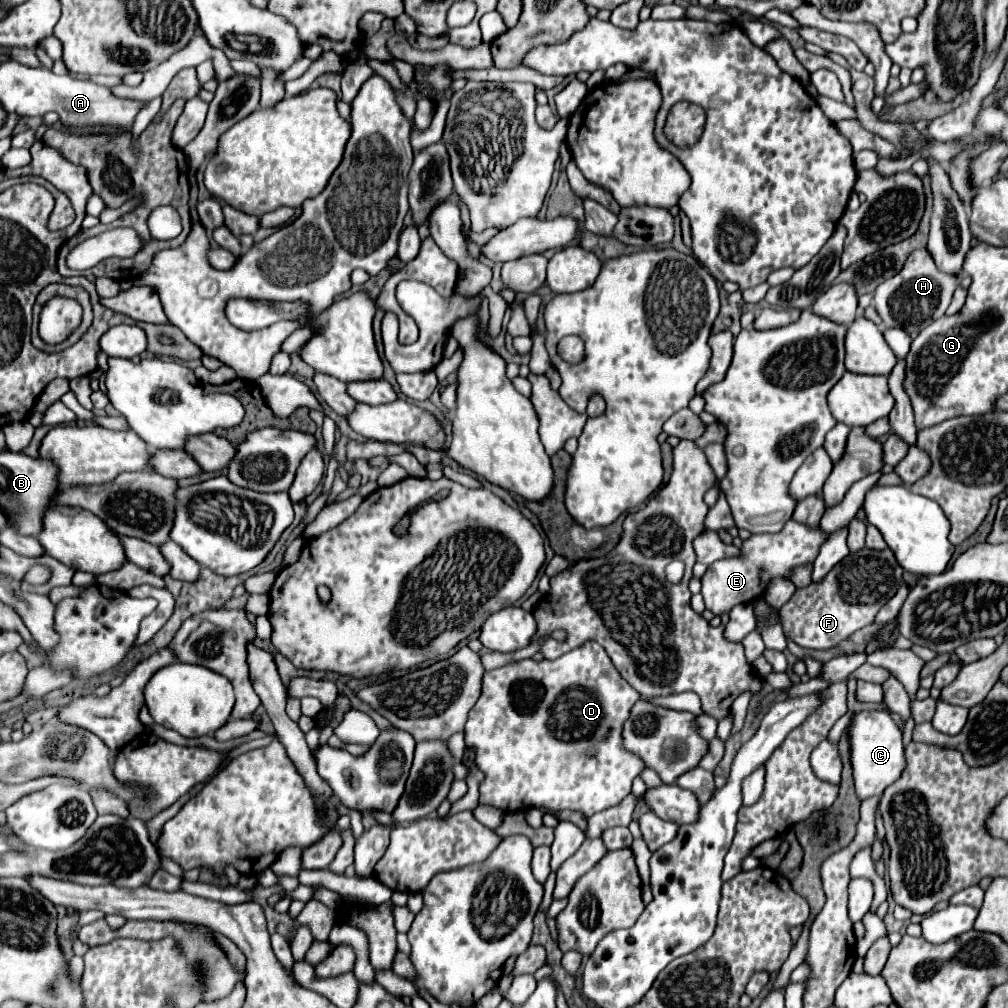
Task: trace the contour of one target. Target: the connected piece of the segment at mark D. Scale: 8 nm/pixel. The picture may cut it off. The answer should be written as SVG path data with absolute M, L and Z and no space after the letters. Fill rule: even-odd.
M588 640L556 660L520 660L486 672L482 696L470 710L464 730L466 746L476 750L476 766L484 772L480 804L490 804L504 812L528 810L530 806L546 806L550 810L568 808L580 810L586 816L620 804L630 794L632 780L644 770L644 762L620 746L622 724L638 698L640 694L618 674L606 650L596 640Z

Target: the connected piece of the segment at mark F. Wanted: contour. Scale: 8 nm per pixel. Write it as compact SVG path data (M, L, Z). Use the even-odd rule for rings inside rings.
M862 548L860 552L848 554L840 564L836 564L828 576L806 588L794 592L794 596L778 610L784 636L796 642L798 646L826 650L838 646L856 630L874 622L880 604L884 606L902 584L902 568L892 556L892 550L870 550ZM876 598L876 600L870 600Z

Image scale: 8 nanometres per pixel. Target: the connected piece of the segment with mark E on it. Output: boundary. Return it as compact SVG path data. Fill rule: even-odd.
M792 518L778 534L752 534L742 542L740 556L722 558L708 566L706 574L702 576L702 596L706 608L718 616L722 612L730 612L736 604L750 604L762 598L764 590L774 578L790 580L794 568L812 564L820 552L820 544L824 544L826 538L828 534L822 532L820 526L804 526Z

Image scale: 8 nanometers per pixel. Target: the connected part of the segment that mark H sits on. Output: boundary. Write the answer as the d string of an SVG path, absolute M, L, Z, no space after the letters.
M918 248L906 258L902 270L896 276L884 280L876 288L872 306L878 310L884 326L904 328L906 332L912 334L920 332L922 328L944 316L956 286L958 286L958 276L940 272L932 260L932 254L926 248Z

